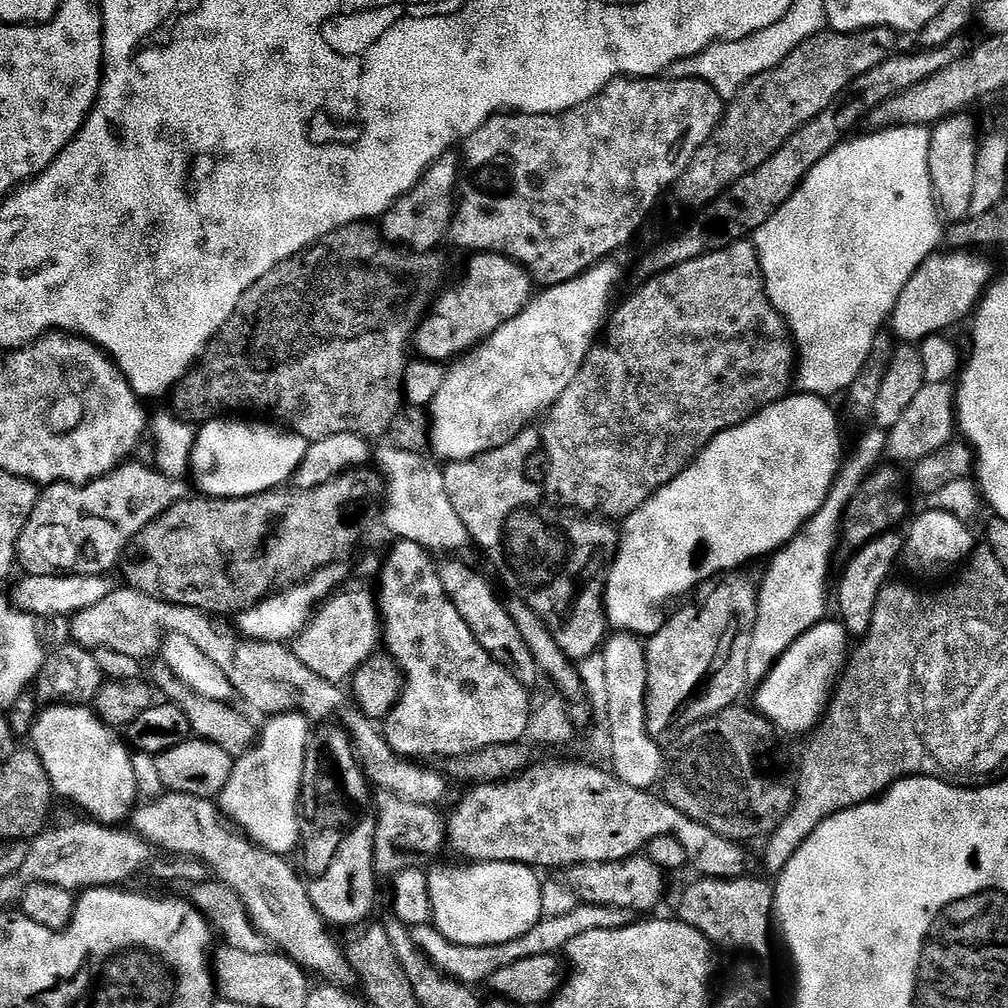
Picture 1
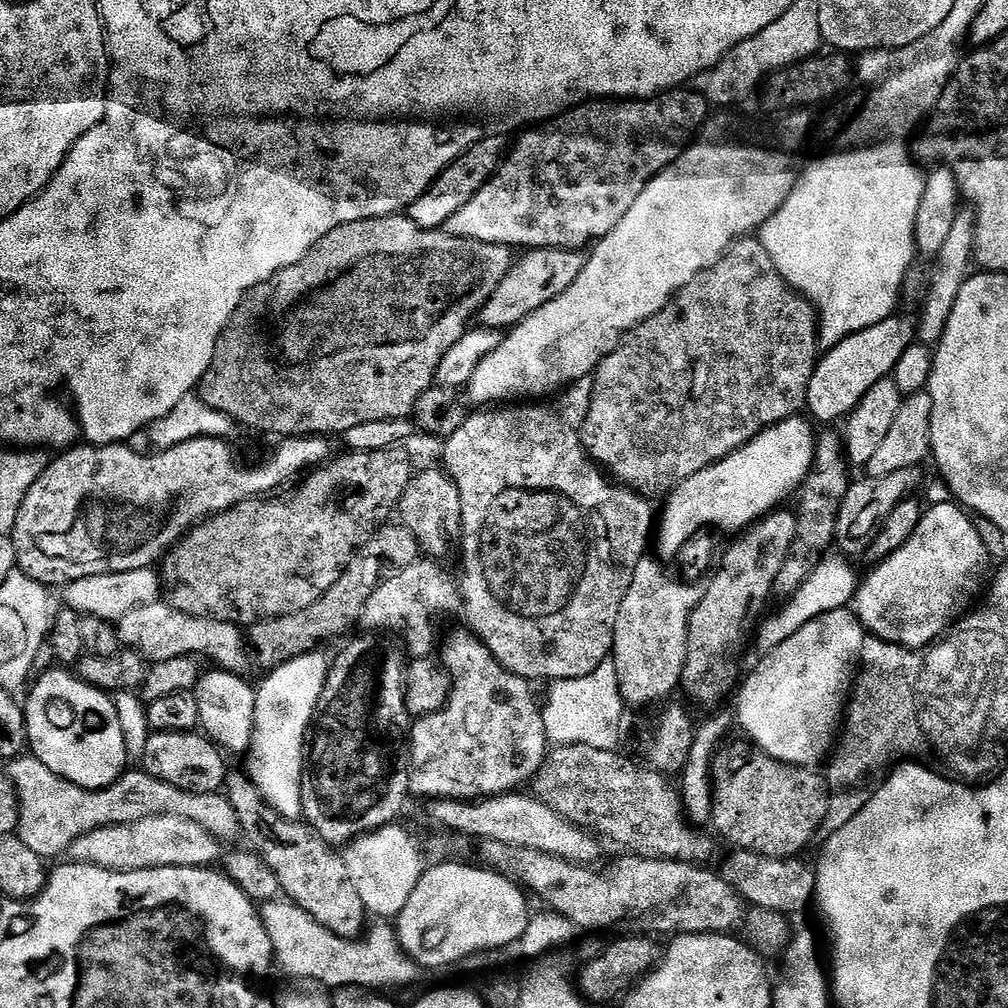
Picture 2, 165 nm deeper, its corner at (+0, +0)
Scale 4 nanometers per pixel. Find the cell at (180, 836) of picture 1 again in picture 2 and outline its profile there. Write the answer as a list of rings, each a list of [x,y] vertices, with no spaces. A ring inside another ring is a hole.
[[[31,754],[21,755],[11,761],[6,771],[12,779],[12,785],[16,787],[16,796],[20,799],[20,840],[26,842],[26,846],[30,846],[34,854],[45,858],[63,857],[79,836],[88,834],[95,828],[104,828],[107,824],[129,824],[138,822],[138,818],[143,816],[158,814],[190,818],[190,822],[198,822],[198,826],[202,826],[221,842],[241,835],[238,814],[227,795],[220,792],[187,792],[165,780],[154,778],[143,770],[125,771],[109,788],[93,789],[80,788],[70,780],[63,780]]]

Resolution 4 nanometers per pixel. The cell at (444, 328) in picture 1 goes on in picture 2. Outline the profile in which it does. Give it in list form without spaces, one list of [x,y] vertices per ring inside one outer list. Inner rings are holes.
[[[533,248],[525,251],[521,256],[524,257],[521,260],[519,257],[513,263],[510,274],[502,278],[498,290],[490,294],[490,298],[484,303],[484,309],[478,314],[478,320],[484,323],[481,325],[485,329],[511,330],[515,328],[527,316],[534,314],[534,310],[542,310],[546,302],[570,290],[570,286],[578,282],[578,274],[582,274],[586,263],[583,251],[568,252],[565,248]]]

